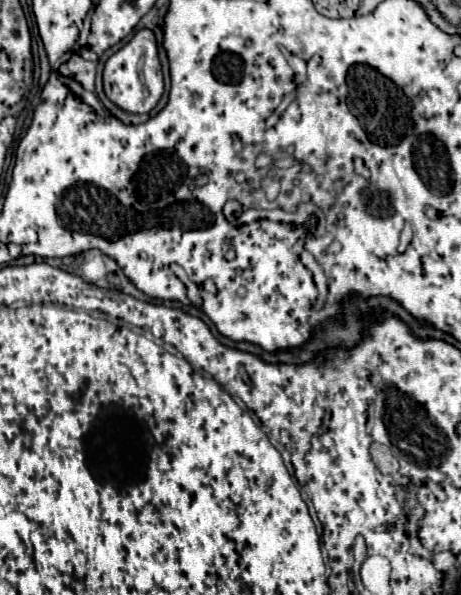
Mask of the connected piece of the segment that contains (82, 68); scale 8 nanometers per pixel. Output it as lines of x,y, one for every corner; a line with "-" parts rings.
74,53
70,59
59,68
63,76
72,77
89,91
94,91
97,61
86,61
79,54

